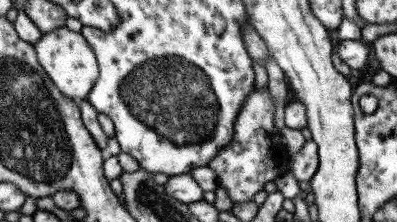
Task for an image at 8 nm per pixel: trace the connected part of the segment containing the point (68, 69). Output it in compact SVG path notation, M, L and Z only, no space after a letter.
M63 25L53 31L42 33L32 46L37 63L66 98L74 102L86 99L91 86L97 79L98 65L93 50L80 31L71 31Z

